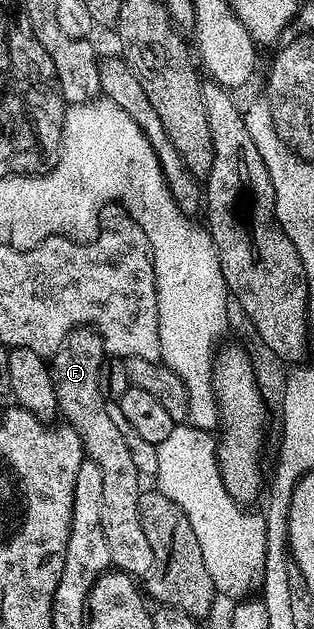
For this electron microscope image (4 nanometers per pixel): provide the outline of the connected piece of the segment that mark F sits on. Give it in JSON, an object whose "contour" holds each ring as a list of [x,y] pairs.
{"contour":[[[74,328],[61,342],[61,346],[50,357],[49,367],[53,378],[53,390],[57,394],[57,402],[62,419],[77,430],[83,443],[83,451],[97,466],[101,466],[101,530],[105,530],[105,542],[109,542],[109,558],[112,565],[120,572],[128,572],[136,578],[143,578],[154,568],[153,550],[149,546],[149,538],[145,538],[145,530],[139,517],[139,494],[141,477],[137,465],[129,455],[129,446],[125,446],[125,438],[121,438],[121,430],[117,430],[113,418],[109,418],[107,409],[109,400],[101,386],[101,370],[105,363],[103,339],[96,328]]]}

